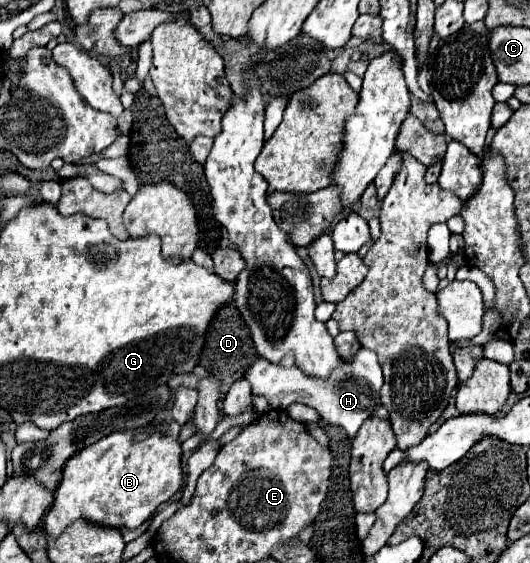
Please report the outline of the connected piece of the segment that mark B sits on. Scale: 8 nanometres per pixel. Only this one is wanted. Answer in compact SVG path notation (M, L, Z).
M167 421L155 425L151 435L141 441L135 441L135 431L111 433L71 457L55 491L55 501L43 517L43 531L57 537L81 517L117 529L137 529L143 525L183 483L179 431L181 427L175 421Z

